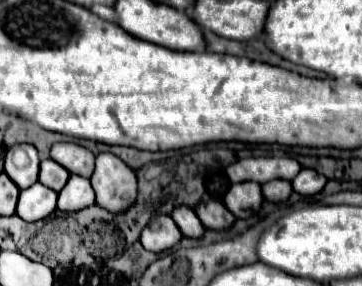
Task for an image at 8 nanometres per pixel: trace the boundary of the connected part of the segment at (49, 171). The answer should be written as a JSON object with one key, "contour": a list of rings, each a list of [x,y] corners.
{"contour":[[[44,159],[40,163],[40,179],[38,181],[44,183],[46,187],[50,187],[54,191],[60,191],[66,185],[68,177],[70,177],[70,173],[62,165],[58,165],[56,161]]]}

